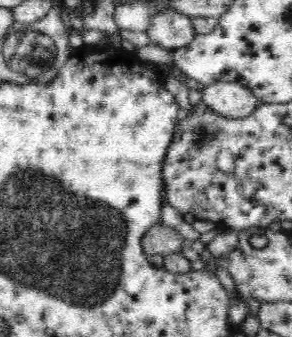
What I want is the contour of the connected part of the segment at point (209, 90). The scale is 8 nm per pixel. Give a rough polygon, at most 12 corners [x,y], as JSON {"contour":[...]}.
{"contour":[[236,80],[205,86],[201,102],[233,120],[259,104]]}

